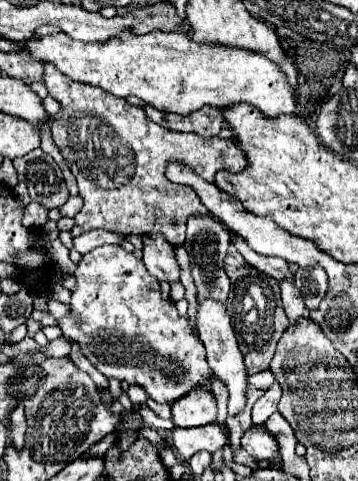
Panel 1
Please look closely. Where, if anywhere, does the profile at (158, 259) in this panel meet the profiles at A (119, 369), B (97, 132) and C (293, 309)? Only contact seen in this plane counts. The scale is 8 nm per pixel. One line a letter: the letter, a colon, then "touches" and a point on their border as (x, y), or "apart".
A: touches (148, 271)
B: touches (160, 233)
C: apart

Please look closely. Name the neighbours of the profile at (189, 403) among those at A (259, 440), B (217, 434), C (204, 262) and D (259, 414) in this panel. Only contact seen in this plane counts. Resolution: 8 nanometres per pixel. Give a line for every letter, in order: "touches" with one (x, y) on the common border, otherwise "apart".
A: apart
B: touches (196, 426)
C: apart
D: apart

